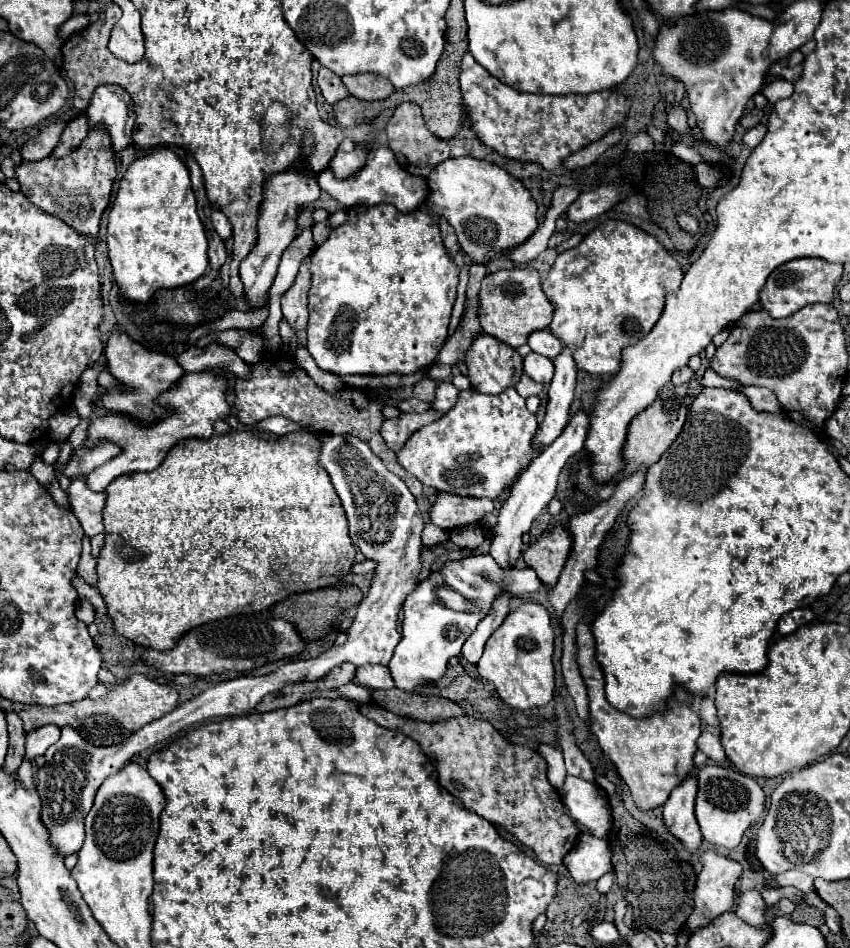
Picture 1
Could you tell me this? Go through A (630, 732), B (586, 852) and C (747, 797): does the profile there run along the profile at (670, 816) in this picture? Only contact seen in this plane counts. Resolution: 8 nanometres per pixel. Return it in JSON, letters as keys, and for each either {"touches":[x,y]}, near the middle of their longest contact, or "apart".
{"A":{"touches":[673,791]},"B":"apart","C":{"touches":[694,809]}}

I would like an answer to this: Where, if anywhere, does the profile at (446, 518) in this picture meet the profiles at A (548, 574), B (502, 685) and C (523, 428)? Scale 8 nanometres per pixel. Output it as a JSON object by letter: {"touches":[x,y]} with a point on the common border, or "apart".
{"A":"apart","B":"apart","C":{"touches":[466,496]}}

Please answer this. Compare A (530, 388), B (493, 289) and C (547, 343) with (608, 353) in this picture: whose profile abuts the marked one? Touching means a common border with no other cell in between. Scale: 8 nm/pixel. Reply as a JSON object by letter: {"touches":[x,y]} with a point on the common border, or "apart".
{"A":"apart","B":{"touches":[550,302]},"C":{"touches":[556,337]}}

